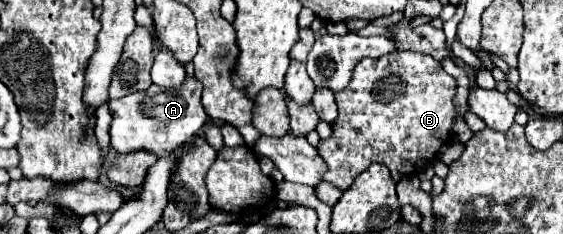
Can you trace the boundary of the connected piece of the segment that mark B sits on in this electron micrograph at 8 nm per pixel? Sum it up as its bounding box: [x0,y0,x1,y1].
[317,51,455,191]

